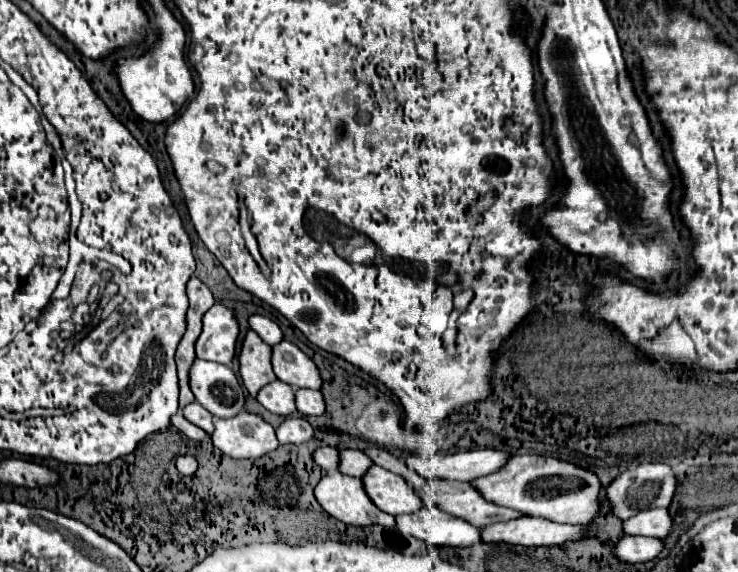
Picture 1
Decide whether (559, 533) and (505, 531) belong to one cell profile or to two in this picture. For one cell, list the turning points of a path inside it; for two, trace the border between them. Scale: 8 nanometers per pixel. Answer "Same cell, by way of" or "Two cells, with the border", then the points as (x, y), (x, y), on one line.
Same cell, by way of (518, 532)

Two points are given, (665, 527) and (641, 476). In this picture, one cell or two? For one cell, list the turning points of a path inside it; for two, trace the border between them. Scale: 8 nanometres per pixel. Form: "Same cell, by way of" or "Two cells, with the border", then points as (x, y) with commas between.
Two cells, with the border (620, 523), (622, 521), (628, 520), (629, 518), (632, 518), (633, 516), (636, 516), (639, 512), (642, 511), (647, 511), (653, 508), (668, 508)

